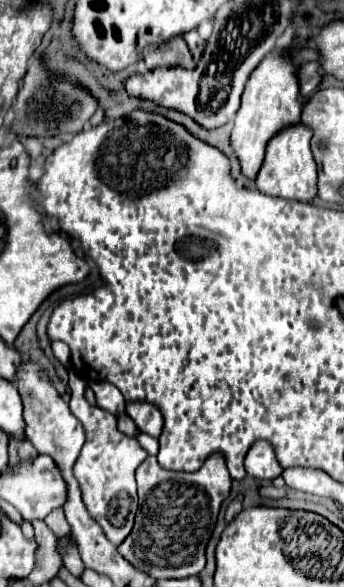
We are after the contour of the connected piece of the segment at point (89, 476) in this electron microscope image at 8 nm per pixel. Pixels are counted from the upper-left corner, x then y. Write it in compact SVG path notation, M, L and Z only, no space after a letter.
M73 368L68 371L68 386L71 390L69 409L81 421L85 429L85 443L81 453L73 465L73 475L79 481L83 503L89 515L101 525L107 539L115 545L121 545L125 537L133 529L135 513L137 513L137 485L135 485L135 469L147 457L145 449L137 443L135 437L121 433L115 425L115 415L91 407L85 398L87 383L77 375Z

